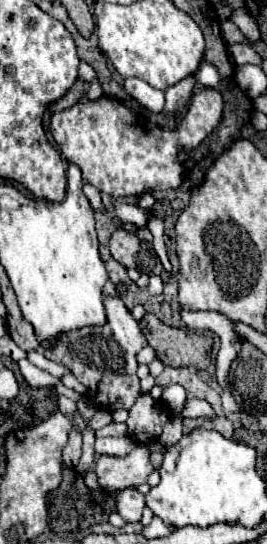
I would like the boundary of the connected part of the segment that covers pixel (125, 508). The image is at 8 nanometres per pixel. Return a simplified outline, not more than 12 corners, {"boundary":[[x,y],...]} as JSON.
{"boundary":[[135,487],[115,491],[119,515],[141,521],[145,497]]}

